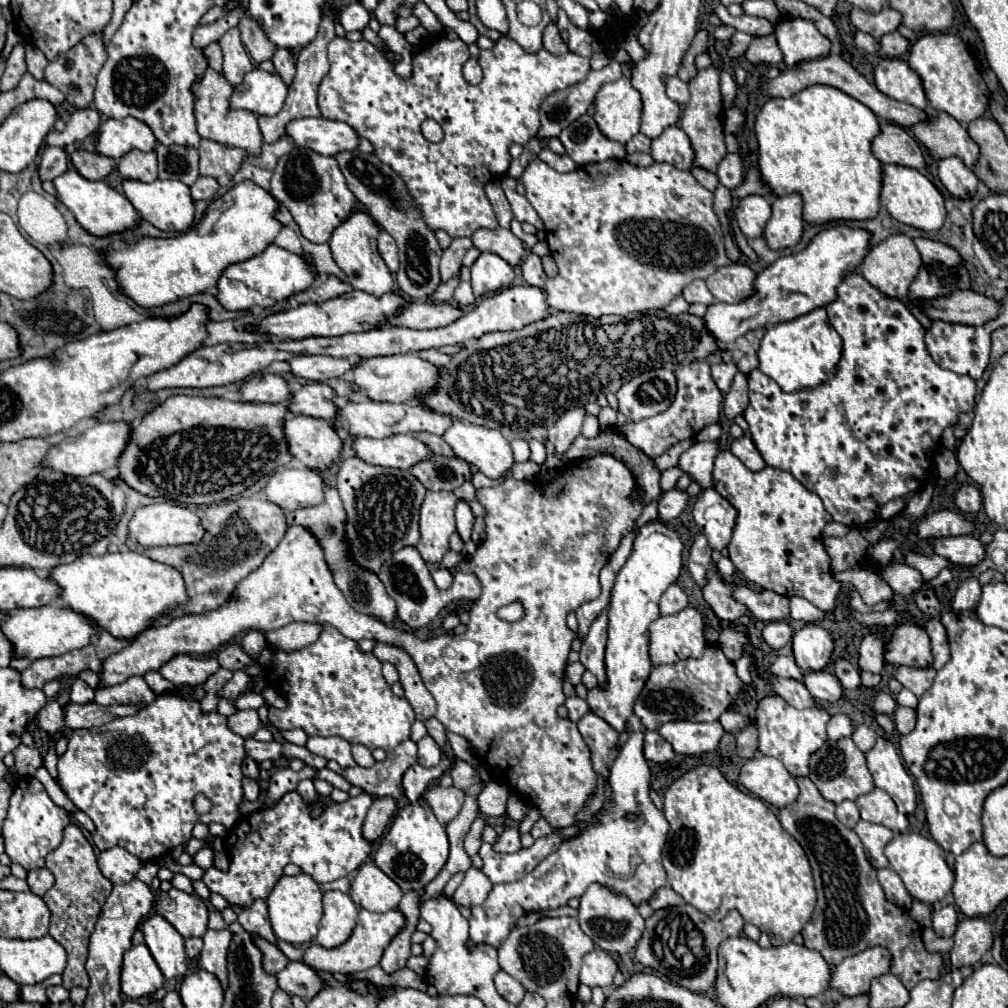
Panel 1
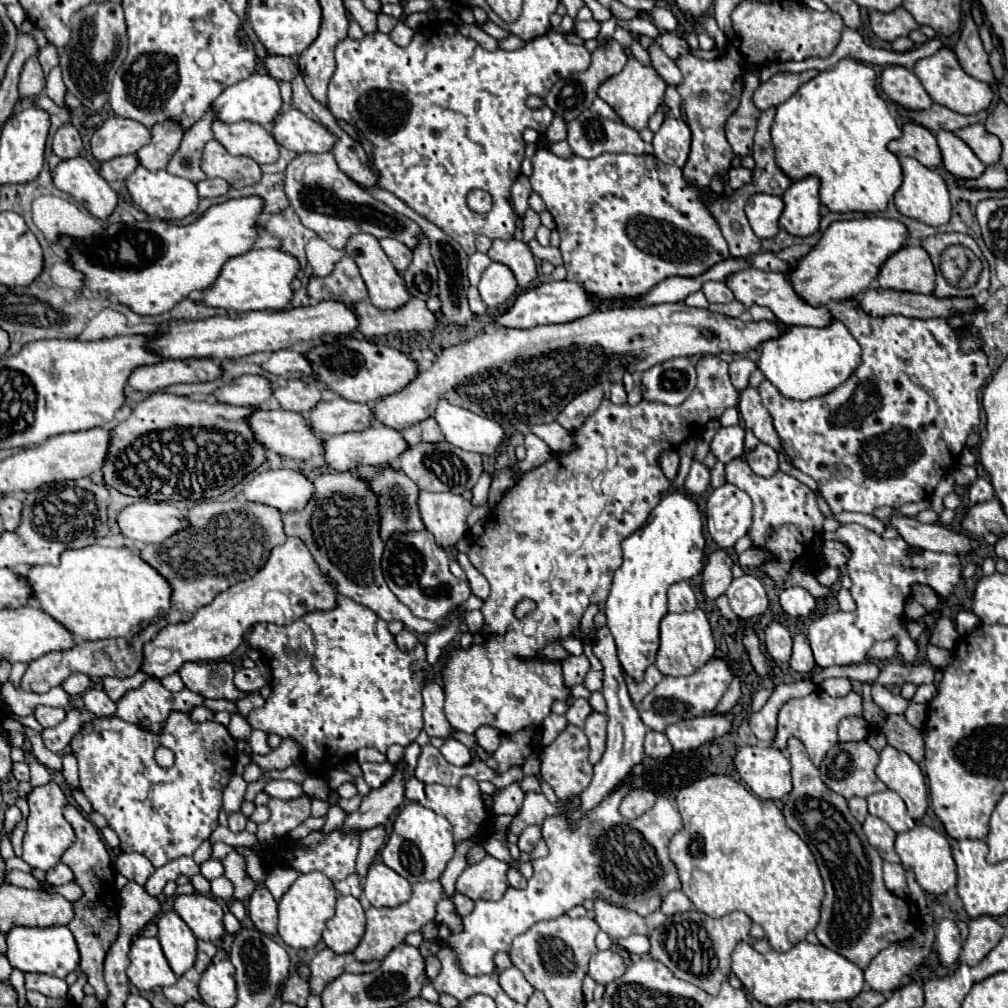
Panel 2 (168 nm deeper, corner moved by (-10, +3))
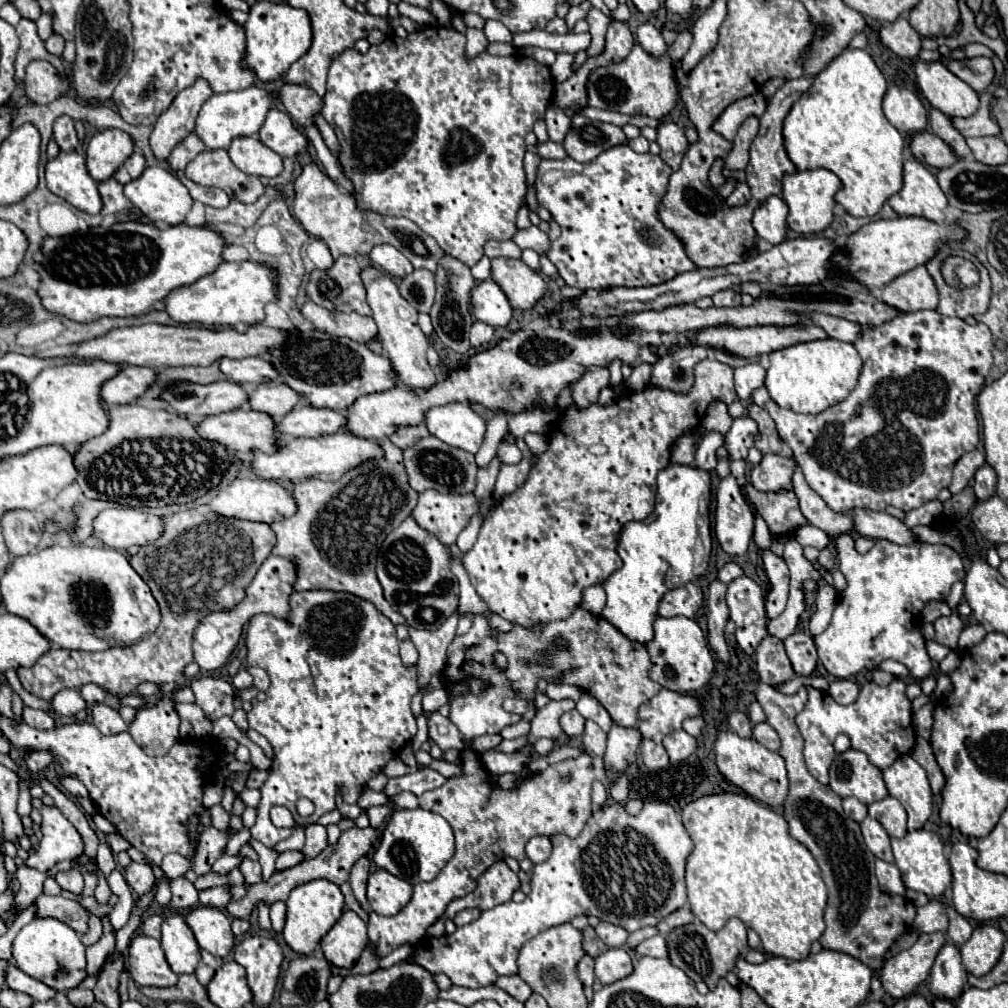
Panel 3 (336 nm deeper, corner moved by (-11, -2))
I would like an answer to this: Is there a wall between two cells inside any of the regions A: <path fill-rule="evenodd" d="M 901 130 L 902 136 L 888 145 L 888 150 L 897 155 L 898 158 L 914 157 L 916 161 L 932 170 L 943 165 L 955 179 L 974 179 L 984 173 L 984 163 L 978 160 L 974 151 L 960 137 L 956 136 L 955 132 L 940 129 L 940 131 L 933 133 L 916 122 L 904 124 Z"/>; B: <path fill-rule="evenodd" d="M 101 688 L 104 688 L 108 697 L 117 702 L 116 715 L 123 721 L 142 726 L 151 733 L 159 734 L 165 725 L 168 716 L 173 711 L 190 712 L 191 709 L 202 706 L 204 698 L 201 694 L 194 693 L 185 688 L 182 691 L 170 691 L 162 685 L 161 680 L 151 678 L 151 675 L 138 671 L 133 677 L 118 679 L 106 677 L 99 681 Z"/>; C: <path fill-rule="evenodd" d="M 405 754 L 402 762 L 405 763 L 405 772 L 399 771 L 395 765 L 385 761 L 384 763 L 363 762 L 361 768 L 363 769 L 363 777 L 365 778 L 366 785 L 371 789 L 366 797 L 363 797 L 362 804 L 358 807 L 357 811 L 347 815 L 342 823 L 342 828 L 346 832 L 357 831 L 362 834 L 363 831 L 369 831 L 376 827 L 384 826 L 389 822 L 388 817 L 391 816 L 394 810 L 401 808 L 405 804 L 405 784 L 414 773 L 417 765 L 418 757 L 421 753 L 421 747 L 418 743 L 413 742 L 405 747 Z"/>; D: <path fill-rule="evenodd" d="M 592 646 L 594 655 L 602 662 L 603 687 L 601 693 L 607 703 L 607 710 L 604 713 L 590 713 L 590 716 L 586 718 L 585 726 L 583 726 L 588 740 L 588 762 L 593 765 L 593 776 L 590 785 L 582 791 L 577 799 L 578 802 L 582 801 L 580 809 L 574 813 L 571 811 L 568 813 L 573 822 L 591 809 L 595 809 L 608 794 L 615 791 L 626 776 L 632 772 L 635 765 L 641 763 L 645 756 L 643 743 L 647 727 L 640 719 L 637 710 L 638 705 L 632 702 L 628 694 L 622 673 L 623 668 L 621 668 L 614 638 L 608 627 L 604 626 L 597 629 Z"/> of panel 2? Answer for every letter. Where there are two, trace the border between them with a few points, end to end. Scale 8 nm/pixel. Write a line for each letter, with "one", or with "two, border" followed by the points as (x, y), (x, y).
A: two, border (934, 133), (937, 147), (941, 154), (942, 164)
B: two, border (150, 678), (148, 677), (139, 686), (129, 690), (116, 701)
C: two, border (395, 768), (391, 777), (382, 786), (371, 790)
D: two, border (605, 713), (607, 717), (605, 749), (593, 766)

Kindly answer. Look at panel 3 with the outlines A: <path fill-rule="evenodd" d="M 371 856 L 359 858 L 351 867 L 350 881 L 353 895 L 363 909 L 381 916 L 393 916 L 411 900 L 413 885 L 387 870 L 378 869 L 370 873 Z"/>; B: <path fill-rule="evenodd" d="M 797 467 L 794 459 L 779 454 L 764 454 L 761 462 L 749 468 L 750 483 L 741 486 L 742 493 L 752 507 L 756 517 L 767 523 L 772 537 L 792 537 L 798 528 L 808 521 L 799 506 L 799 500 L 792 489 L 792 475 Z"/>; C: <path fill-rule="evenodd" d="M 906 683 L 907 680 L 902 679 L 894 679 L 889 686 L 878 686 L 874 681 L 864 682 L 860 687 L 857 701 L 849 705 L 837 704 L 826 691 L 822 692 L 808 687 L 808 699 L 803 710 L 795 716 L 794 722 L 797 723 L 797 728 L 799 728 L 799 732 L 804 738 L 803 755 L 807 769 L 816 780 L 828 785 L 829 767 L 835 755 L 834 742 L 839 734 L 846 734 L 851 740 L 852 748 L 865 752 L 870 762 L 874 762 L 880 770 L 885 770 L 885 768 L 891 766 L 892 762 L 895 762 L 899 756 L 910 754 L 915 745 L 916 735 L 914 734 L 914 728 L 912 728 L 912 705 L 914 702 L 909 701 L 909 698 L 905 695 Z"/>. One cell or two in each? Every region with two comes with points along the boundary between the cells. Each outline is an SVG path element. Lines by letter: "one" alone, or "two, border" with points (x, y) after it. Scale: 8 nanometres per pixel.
A: two, border (370, 873), (365, 884), (365, 897), (369, 909)
B: two, border (750, 484), (761, 491), (771, 491), (781, 487), (791, 489)
C: one

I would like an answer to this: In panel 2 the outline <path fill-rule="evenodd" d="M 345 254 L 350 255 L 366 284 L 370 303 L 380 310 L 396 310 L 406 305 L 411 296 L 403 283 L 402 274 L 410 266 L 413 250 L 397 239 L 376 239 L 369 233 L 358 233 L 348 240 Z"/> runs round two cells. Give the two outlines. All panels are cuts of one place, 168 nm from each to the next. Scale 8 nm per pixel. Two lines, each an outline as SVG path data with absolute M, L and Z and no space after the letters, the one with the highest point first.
M369 233L355 234L348 240L345 254L350 255L356 262L362 280L366 284L369 301L374 307L380 310L396 310L410 301L411 296L403 283L402 275L396 271L380 247L379 239Z
M382 238L379 242L380 247L382 247L382 250L386 253L390 262L394 265L396 271L402 275L403 271L406 270L406 268L410 266L410 262L412 262L413 250L410 250L410 248L406 247L404 243L401 243L397 239Z

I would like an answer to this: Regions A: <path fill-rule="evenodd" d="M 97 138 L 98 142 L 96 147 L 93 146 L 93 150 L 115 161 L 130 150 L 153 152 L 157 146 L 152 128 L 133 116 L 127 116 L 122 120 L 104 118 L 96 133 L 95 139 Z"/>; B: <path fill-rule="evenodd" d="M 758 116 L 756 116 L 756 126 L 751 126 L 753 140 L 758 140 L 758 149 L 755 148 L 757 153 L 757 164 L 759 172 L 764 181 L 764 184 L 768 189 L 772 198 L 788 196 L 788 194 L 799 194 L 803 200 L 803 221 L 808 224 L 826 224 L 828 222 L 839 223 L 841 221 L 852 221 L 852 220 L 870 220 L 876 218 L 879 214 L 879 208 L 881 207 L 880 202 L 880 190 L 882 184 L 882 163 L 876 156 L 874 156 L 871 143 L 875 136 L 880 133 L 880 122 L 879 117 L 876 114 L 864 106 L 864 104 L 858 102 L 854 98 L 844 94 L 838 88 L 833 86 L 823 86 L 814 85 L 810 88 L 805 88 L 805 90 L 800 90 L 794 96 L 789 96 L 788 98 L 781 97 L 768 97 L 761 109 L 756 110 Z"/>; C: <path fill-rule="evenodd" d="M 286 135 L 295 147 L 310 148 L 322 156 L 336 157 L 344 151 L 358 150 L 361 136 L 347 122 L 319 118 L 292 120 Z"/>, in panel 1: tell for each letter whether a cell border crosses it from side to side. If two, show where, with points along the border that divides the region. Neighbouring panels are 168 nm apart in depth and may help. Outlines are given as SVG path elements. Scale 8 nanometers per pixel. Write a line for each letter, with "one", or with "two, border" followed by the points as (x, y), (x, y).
A: one
B: one
C: one

